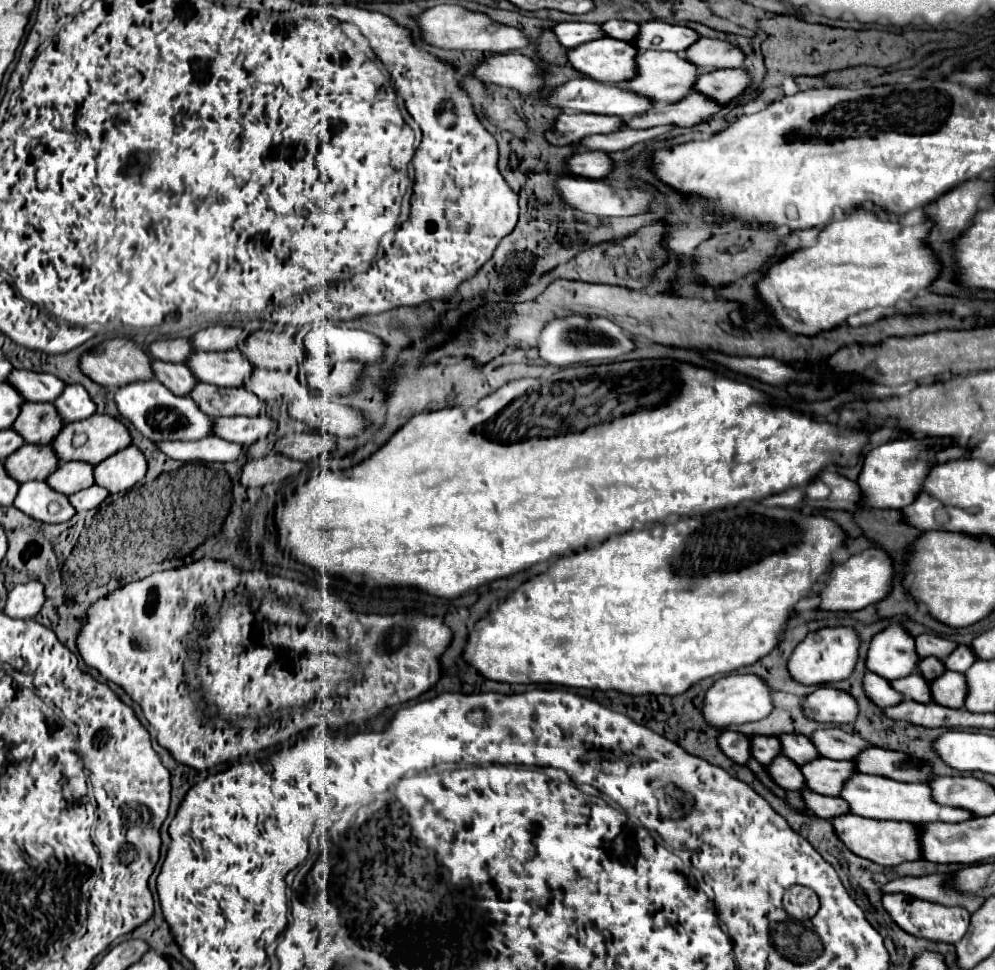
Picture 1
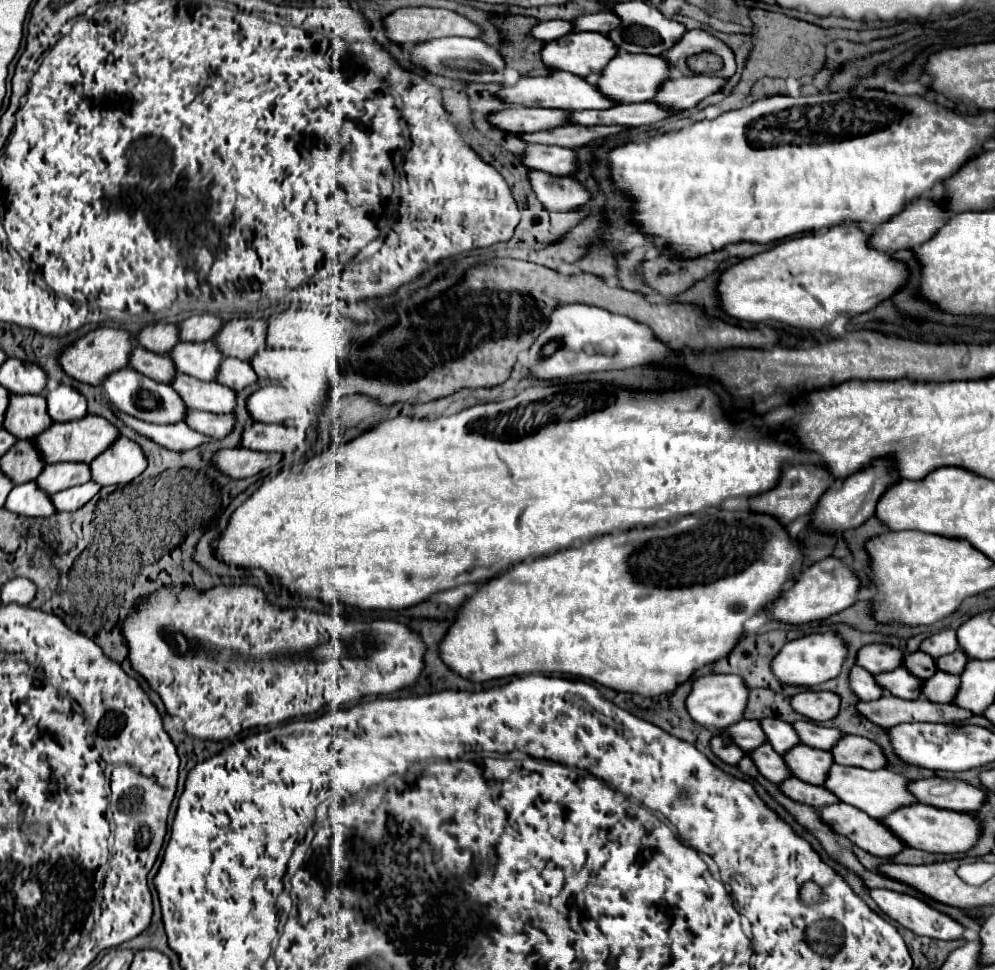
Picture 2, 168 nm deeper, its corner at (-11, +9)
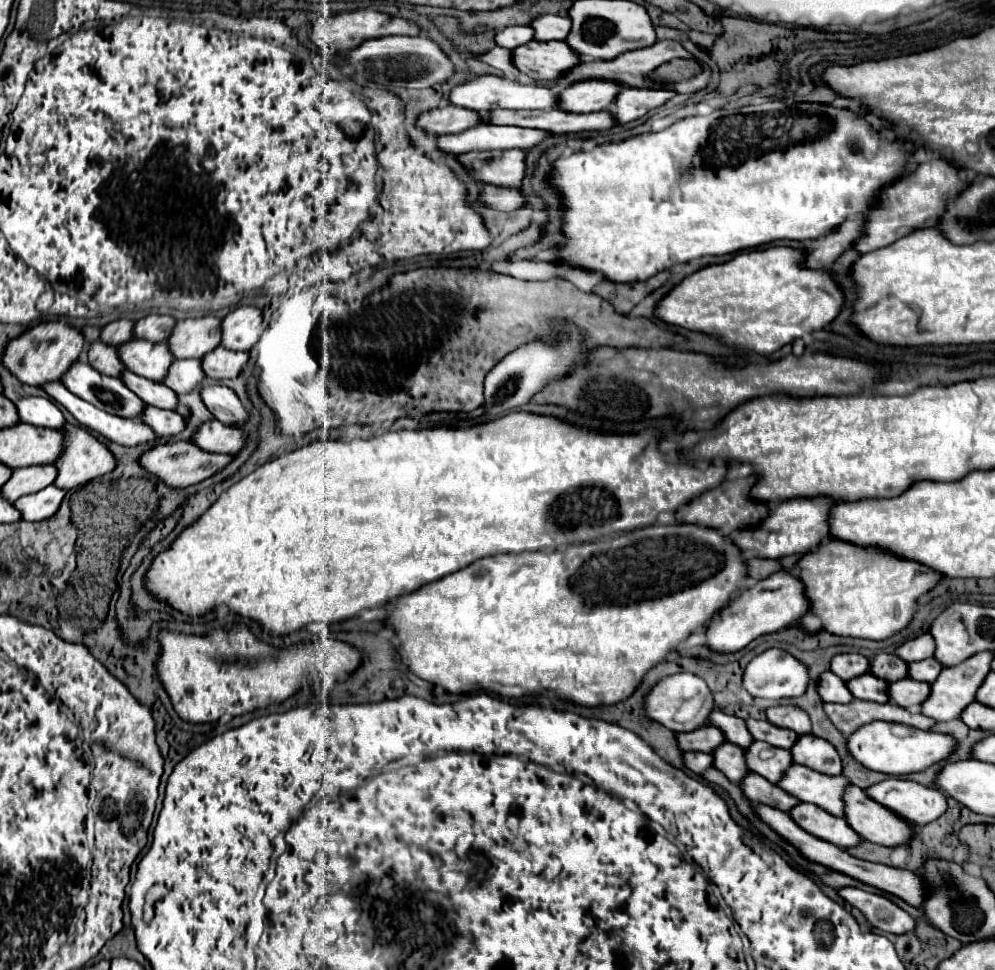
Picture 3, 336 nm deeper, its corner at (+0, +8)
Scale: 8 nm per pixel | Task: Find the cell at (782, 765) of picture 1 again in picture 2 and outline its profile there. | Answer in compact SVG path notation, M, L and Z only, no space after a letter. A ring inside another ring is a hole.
M770 744L756 748L754 752L750 752L750 756L752 756L754 764L758 766L760 774L774 784L780 784L780 780L786 780L792 776L790 768L786 768L784 756L774 752L774 748L770 748Z

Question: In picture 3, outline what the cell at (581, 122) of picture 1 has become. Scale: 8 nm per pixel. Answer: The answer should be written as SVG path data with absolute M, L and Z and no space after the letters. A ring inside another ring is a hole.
M445 105L445 107L435 107L419 115L417 127L423 129L429 135L447 135L447 133L459 133L469 127L475 127L483 123L481 115L455 107L455 105Z

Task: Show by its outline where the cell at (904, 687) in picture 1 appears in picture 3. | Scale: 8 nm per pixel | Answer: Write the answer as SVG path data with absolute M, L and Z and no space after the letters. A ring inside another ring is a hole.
M871 673L859 675L851 681L847 681L847 689L851 691L851 695L855 699L863 699L863 701L879 701L879 703L887 703L889 695L887 695L887 681L873 677Z

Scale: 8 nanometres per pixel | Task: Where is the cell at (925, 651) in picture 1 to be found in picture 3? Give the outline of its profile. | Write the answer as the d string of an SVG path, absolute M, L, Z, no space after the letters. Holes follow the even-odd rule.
M923 633L915 639L909 639L905 641L901 647L897 647L897 657L901 657L903 661L907 663L913 663L913 661L923 661L927 657L933 657L935 653L935 641L929 633Z

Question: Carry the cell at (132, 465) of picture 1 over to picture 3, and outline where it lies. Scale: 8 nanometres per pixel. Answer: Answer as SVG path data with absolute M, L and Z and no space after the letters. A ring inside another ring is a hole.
M65 423L63 427L67 441L63 441L63 453L59 455L59 461L53 463L59 469L55 487L77 489L115 467L115 457L111 451L91 433L71 423Z

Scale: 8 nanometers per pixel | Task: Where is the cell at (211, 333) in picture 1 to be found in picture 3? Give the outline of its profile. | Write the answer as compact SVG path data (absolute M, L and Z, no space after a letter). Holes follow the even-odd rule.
M153 313L153 315L147 315L139 321L135 321L135 337L159 343L159 341L165 341L171 335L173 325L175 325L173 317Z

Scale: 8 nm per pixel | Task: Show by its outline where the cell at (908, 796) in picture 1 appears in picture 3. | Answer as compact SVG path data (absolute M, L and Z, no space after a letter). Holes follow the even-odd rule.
M791 765L777 783L777 787L795 799L813 803L835 817L843 817L843 791L847 785L849 781L841 775L823 775L803 765Z

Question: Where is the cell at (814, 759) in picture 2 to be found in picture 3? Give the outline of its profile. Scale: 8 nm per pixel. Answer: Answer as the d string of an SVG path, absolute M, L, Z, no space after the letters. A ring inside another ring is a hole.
M753 741L747 751L747 769L759 773L771 783L777 783L787 767L793 763L791 753L787 749L775 749L763 741Z

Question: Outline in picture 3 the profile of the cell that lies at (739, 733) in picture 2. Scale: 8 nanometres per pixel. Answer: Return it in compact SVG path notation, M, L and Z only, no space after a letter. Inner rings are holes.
M701 725L699 729L689 731L689 733L675 733L675 737L679 741L679 749L683 751L711 753L715 747L725 743L723 733L713 725Z

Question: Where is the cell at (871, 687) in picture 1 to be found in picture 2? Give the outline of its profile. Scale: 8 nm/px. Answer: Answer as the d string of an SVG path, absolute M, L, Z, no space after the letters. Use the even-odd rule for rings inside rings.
M854 666L850 670L850 686L862 702L878 700L884 694L888 694L888 692L882 692L882 688L878 688L878 682L874 680L874 674L870 674L870 672L866 672L864 668L858 668L858 666Z

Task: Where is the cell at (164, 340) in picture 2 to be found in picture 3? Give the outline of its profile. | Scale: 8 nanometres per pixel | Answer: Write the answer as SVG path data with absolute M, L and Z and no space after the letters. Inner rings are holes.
M129 319L111 321L101 329L101 341L107 345L117 347L129 339L133 339L133 321L129 321Z

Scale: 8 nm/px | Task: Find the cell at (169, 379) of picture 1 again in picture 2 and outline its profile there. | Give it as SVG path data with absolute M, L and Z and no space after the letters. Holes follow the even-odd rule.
M142 346L134 348L130 366L134 370L142 372L144 376L164 382L164 384L172 384L174 376L178 374L178 370L174 368L174 362L168 356L160 356L156 352L146 352L146 348L142 348Z

